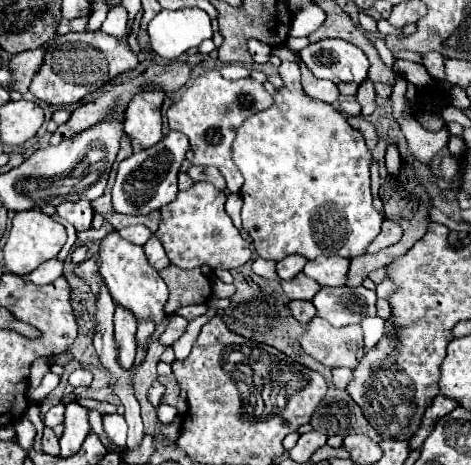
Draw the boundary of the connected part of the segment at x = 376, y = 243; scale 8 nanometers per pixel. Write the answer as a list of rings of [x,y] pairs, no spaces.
[[[384,219],[378,237],[374,237],[374,241],[368,245],[366,251],[368,251],[368,253],[376,253],[376,251],[380,251],[380,249],[384,249],[384,247],[390,247],[390,245],[398,243],[400,237],[402,237],[402,229],[400,229],[400,225],[396,225],[394,221]]]

